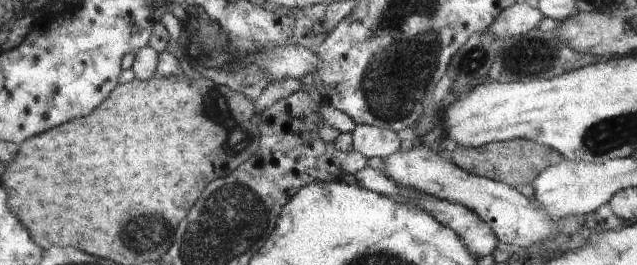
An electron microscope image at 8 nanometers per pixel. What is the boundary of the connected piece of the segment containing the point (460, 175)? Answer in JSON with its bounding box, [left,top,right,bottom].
[385,142,560,249]

